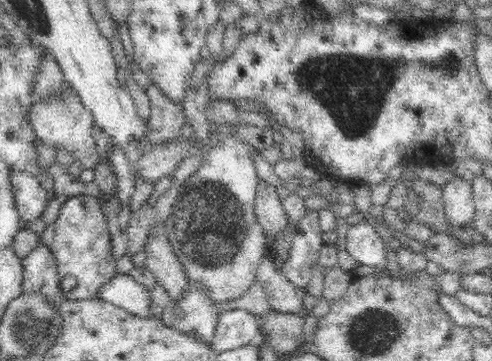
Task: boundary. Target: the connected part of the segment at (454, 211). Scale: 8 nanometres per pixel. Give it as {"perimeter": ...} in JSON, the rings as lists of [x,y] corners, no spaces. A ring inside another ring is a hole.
{"perimeter":[[[454,177],[441,190],[445,216],[451,225],[465,227],[473,221],[475,209],[470,179]]]}

